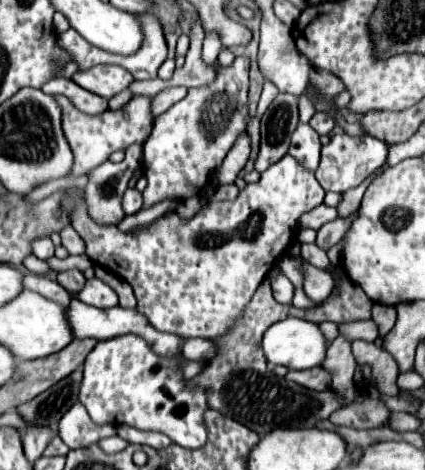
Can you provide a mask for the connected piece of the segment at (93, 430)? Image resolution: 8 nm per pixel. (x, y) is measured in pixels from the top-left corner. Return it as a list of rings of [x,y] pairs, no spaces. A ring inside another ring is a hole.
[[[75,403],[59,421],[59,437],[69,449],[89,447],[103,437],[117,435],[115,425],[97,425],[91,421],[83,403]]]

